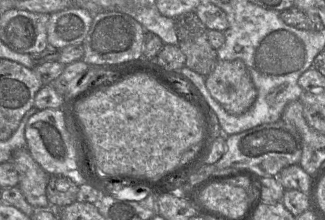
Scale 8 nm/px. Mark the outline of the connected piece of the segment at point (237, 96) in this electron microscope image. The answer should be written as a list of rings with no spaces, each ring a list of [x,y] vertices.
[[[240,59],[218,60],[205,84],[211,96],[232,115],[245,113],[257,98],[257,89]]]

